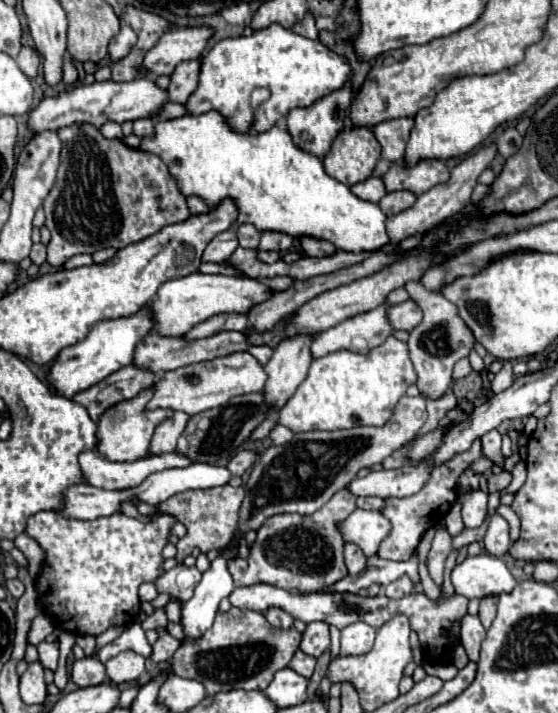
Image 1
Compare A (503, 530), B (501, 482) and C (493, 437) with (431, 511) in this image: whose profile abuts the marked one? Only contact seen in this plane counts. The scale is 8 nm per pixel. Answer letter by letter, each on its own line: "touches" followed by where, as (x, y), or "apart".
A: apart
B: apart
C: touches (480, 448)

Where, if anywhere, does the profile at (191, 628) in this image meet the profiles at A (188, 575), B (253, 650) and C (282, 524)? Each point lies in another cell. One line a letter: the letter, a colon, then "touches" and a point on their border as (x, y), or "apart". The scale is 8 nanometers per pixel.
A: touches (193, 590)
B: touches (204, 632)
C: touches (229, 571)

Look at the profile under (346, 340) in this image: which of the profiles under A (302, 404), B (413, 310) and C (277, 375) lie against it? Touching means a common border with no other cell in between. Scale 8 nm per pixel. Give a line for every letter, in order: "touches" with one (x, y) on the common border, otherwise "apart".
A: touches (353, 351)
B: touches (387, 318)
C: touches (310, 347)

